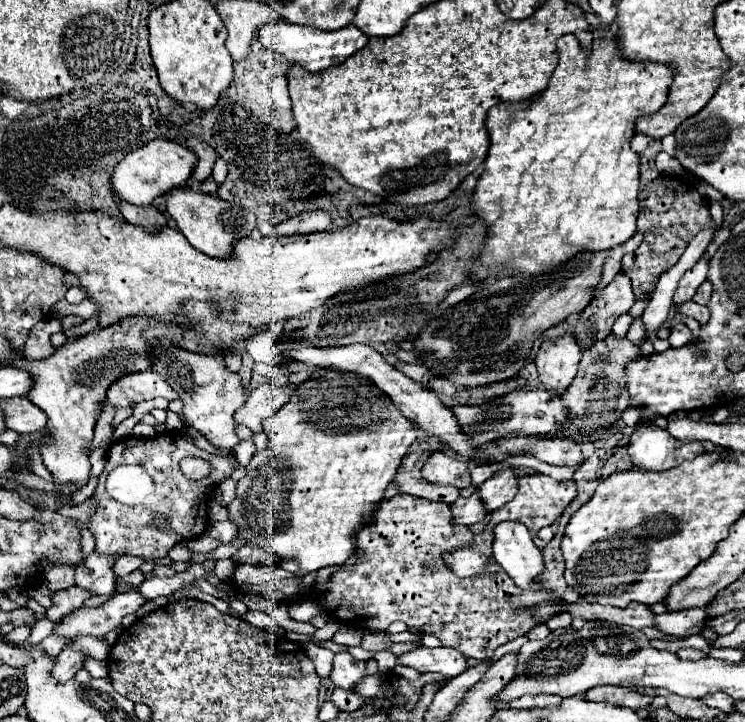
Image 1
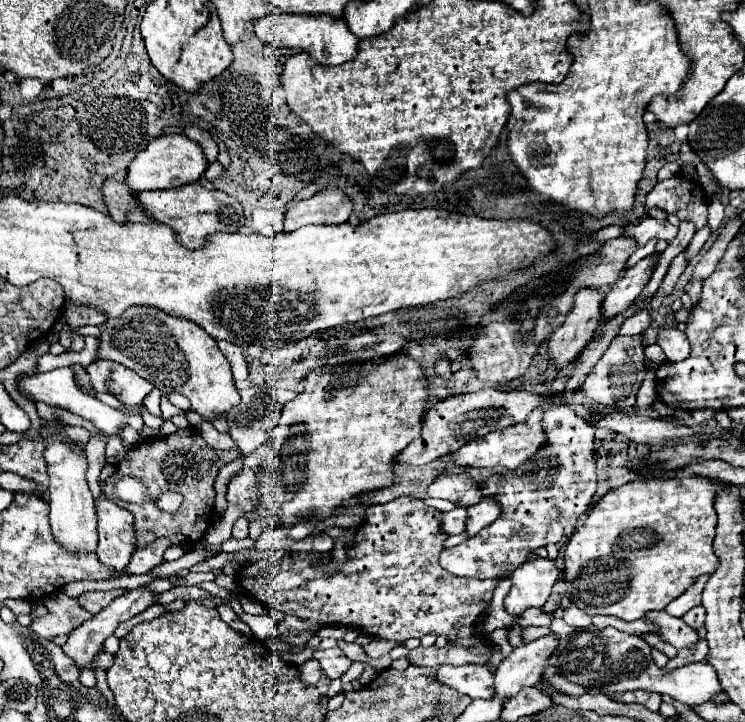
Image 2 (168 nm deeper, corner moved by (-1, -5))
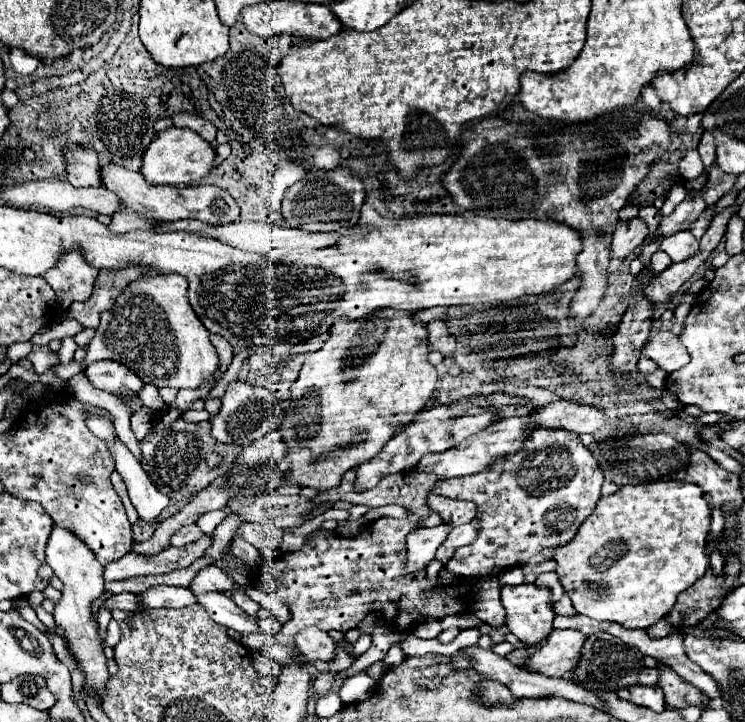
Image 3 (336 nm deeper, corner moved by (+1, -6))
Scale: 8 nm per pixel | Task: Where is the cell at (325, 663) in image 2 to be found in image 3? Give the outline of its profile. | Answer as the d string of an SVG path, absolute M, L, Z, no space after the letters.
M306 628L296 634L296 648L308 658L308 660L324 660L330 662L336 650L336 642L328 636L328 632L322 632L318 628Z

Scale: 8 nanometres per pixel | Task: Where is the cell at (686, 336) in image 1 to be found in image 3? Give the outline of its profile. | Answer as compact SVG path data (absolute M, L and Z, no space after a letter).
M660 330L652 334L652 338L644 346L644 356L652 358L668 374L674 370L680 370L690 362L688 350L680 342L680 338L670 330Z

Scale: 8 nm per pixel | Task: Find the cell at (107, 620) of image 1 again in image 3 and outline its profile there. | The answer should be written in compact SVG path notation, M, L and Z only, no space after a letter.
M204 592L196 596L198 604L212 616L214 622L232 628L240 634L254 634L260 632L256 618L248 616L242 608L234 604L234 600L222 592Z

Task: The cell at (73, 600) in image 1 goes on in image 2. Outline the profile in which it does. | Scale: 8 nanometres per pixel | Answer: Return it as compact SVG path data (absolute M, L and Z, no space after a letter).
M112 589L112 591L88 591L88 593L80 595L78 601L80 601L80 605L86 607L92 615L96 615L96 613L100 613L112 599L116 599L116 597L124 595L124 593L126 593L124 589Z

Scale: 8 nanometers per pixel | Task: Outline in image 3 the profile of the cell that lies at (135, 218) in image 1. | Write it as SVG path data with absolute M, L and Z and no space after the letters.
M70 148L66 154L68 182L76 188L100 188L102 184L102 164L92 148Z

